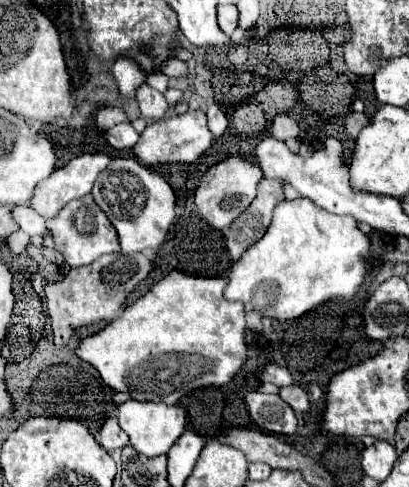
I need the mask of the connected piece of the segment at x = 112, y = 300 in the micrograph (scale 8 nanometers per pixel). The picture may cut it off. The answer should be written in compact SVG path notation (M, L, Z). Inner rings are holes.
M110 253L98 257L94 263L84 267L72 267L64 279L48 283L46 291L46 309L52 319L54 343L58 347L68 345L70 337L78 327L86 327L98 321L112 321L120 315L126 295L150 273L152 263L142 253Z

